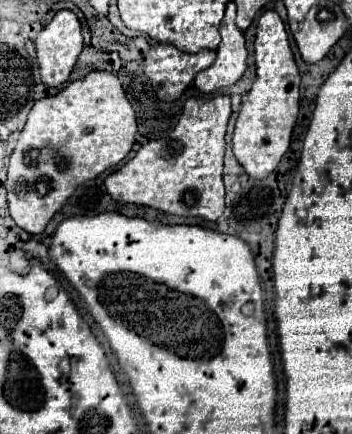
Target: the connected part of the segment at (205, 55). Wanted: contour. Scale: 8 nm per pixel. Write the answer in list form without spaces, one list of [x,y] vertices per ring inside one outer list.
[[[152,43],[144,57],[144,73],[162,101],[178,99],[196,73],[214,63],[214,51],[186,53],[170,43]]]

